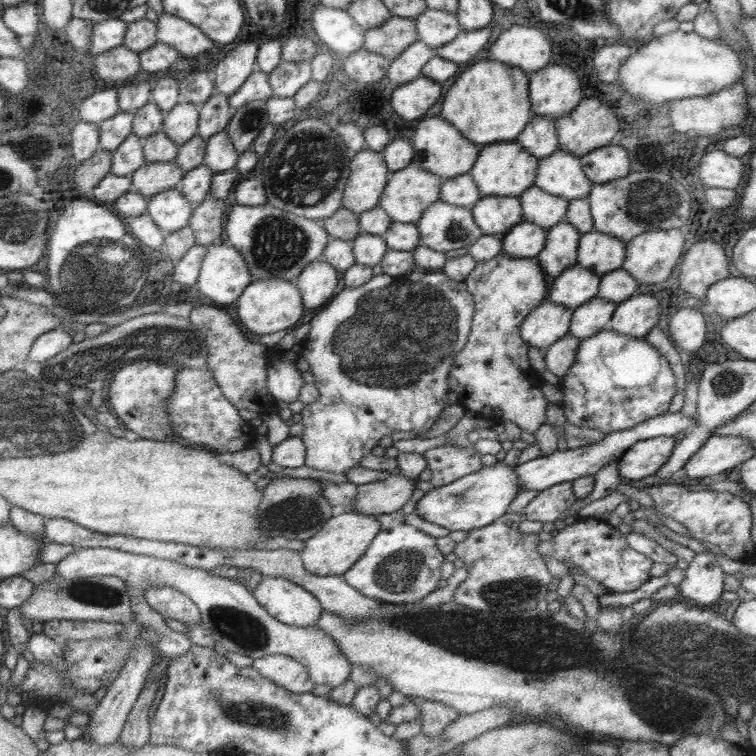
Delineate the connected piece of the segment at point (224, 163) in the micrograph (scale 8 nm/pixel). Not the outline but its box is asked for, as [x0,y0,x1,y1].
[204,128,239,172]

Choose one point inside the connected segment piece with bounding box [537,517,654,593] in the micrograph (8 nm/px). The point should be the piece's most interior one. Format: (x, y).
(597, 547)

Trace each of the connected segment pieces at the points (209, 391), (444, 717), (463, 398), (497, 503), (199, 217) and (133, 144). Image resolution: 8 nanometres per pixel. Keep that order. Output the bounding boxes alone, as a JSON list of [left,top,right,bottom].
[[167,368,254,452],[407,698,460,738],[448,253,549,434],[415,461,521,532],[189,196,227,245],[111,134,145,176]]

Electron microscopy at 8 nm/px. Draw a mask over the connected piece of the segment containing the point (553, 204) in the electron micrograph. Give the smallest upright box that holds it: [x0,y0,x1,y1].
[519,185,568,231]

